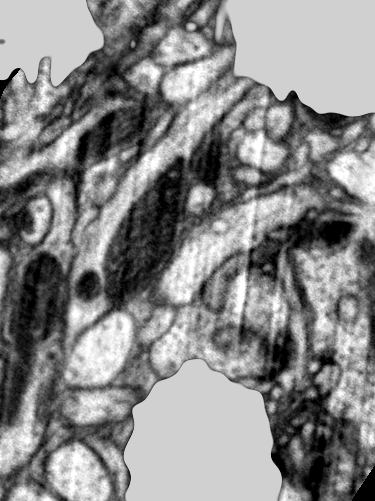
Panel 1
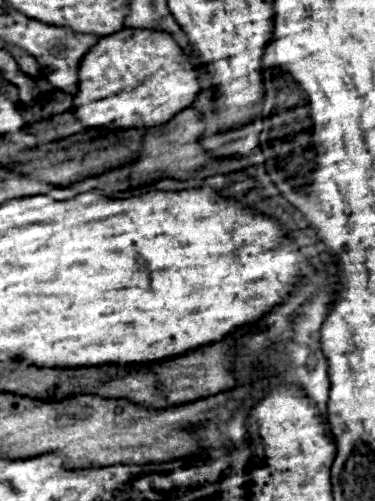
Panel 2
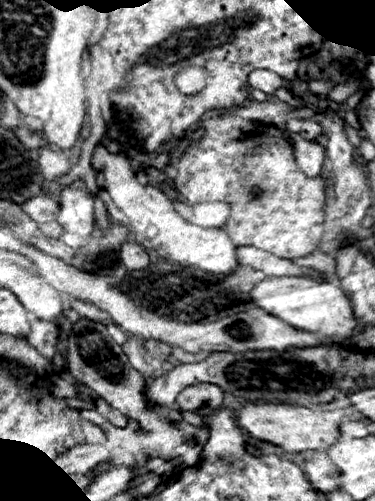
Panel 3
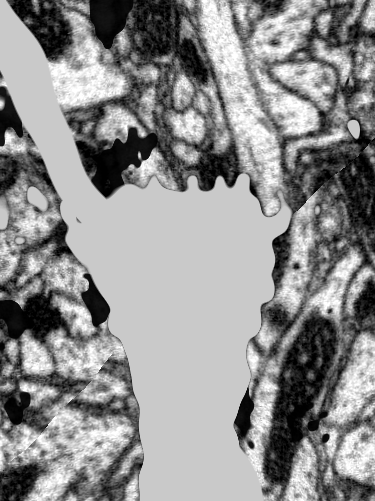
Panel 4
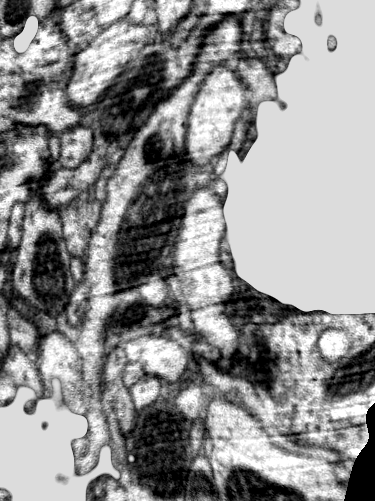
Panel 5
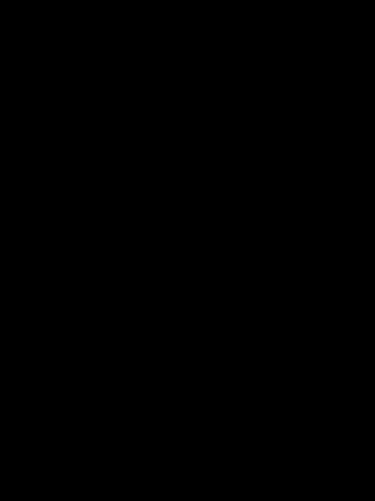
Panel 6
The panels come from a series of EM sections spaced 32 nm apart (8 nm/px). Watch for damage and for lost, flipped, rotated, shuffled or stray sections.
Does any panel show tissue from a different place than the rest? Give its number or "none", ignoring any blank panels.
2

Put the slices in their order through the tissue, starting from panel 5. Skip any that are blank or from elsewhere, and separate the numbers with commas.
5, 3, 1, 4

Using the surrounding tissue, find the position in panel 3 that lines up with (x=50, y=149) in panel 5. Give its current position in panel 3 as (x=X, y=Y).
(x=186, y=420)

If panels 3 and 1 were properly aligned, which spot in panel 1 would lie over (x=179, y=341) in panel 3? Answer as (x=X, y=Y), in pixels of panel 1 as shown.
(x=101, y=220)

